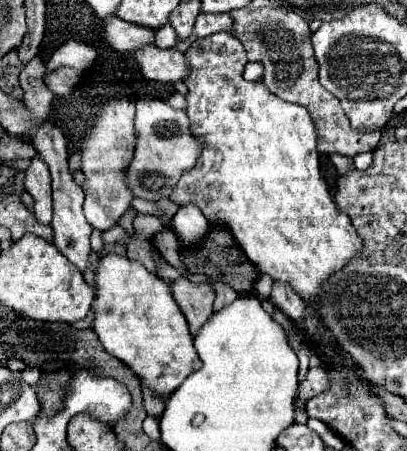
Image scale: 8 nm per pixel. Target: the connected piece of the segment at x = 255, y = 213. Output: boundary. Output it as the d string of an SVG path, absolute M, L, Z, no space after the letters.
M228 32L198 38L186 50L184 58L190 66L184 78L188 88L186 114L190 118L190 132L202 140L202 152L194 168L182 174L170 200L176 206L196 204L208 222L226 226L232 232L234 240L260 272L274 280L290 282L304 300L316 300L320 284L362 250L362 240L350 224L348 214L334 206L328 186L322 180L316 130L308 110L274 96L262 80L248 82L244 78L244 66L248 64L246 52Z

